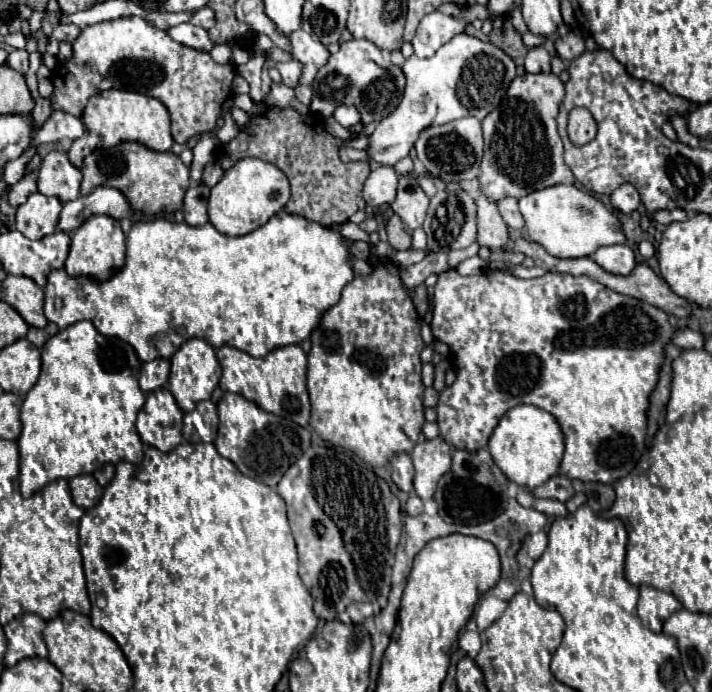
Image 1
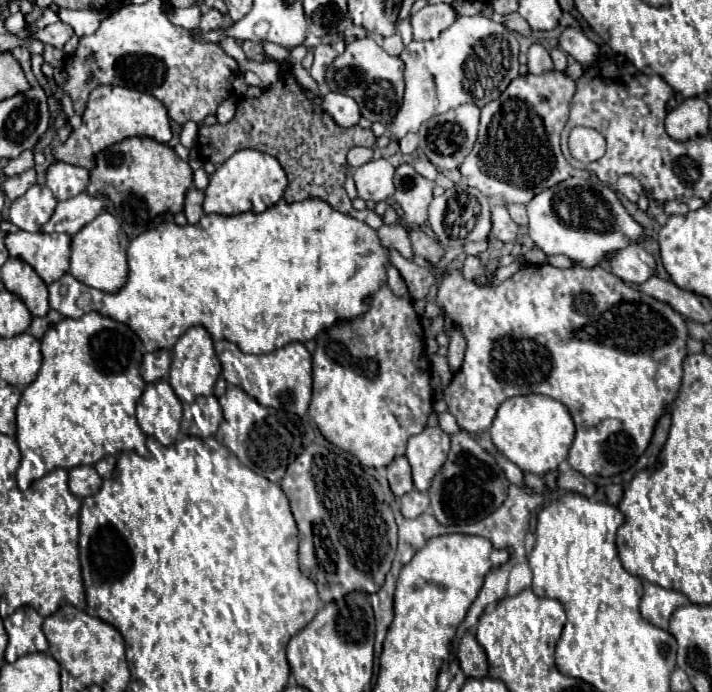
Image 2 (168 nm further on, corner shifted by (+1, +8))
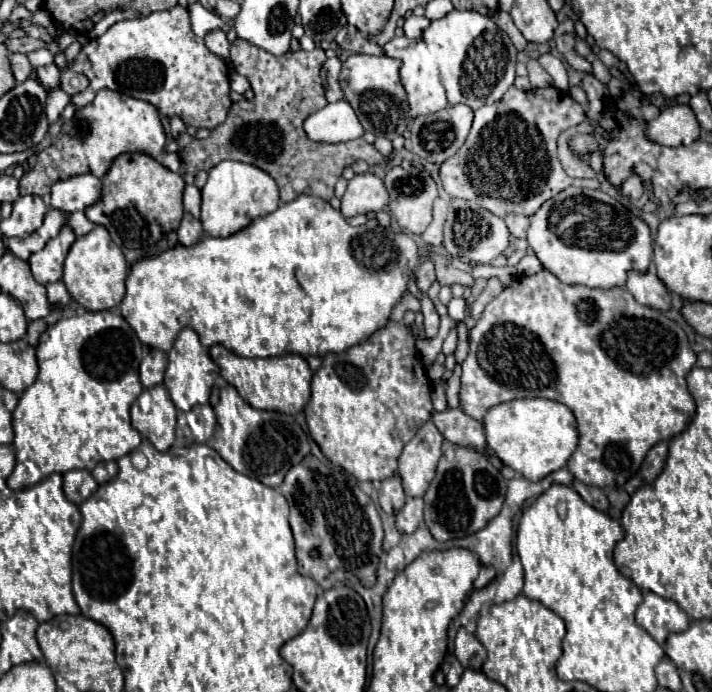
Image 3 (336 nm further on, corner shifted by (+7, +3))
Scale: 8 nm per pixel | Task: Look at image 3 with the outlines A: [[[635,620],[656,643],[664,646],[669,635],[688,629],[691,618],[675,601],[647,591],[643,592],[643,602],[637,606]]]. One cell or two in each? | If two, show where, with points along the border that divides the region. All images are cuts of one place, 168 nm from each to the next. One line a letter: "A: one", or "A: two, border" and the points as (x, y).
A: one

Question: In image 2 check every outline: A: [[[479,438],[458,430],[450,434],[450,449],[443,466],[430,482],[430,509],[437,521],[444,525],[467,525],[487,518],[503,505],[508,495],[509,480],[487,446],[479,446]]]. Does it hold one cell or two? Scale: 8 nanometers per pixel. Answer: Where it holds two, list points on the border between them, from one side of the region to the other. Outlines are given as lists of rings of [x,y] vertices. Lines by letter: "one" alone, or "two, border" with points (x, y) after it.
A: one

